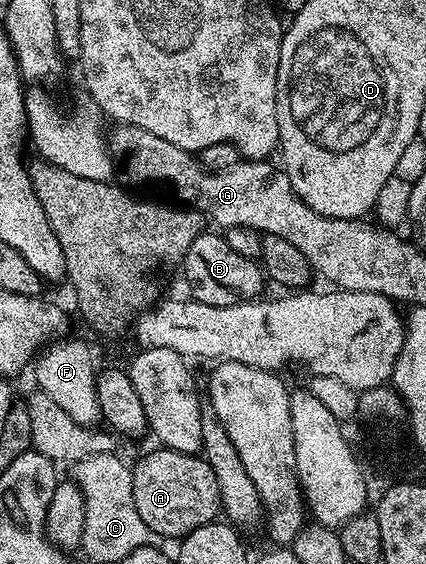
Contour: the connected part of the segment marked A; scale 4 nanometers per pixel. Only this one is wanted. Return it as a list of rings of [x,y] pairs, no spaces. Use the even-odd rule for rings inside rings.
[[[160,446],[159,451],[151,451],[140,457],[131,467],[133,477],[133,505],[137,505],[137,513],[141,513],[141,521],[153,529],[156,537],[163,535],[167,539],[182,540],[184,535],[193,533],[193,529],[201,529],[201,525],[209,525],[220,518],[221,493],[218,491],[217,477],[206,459],[199,455],[186,455]]]

